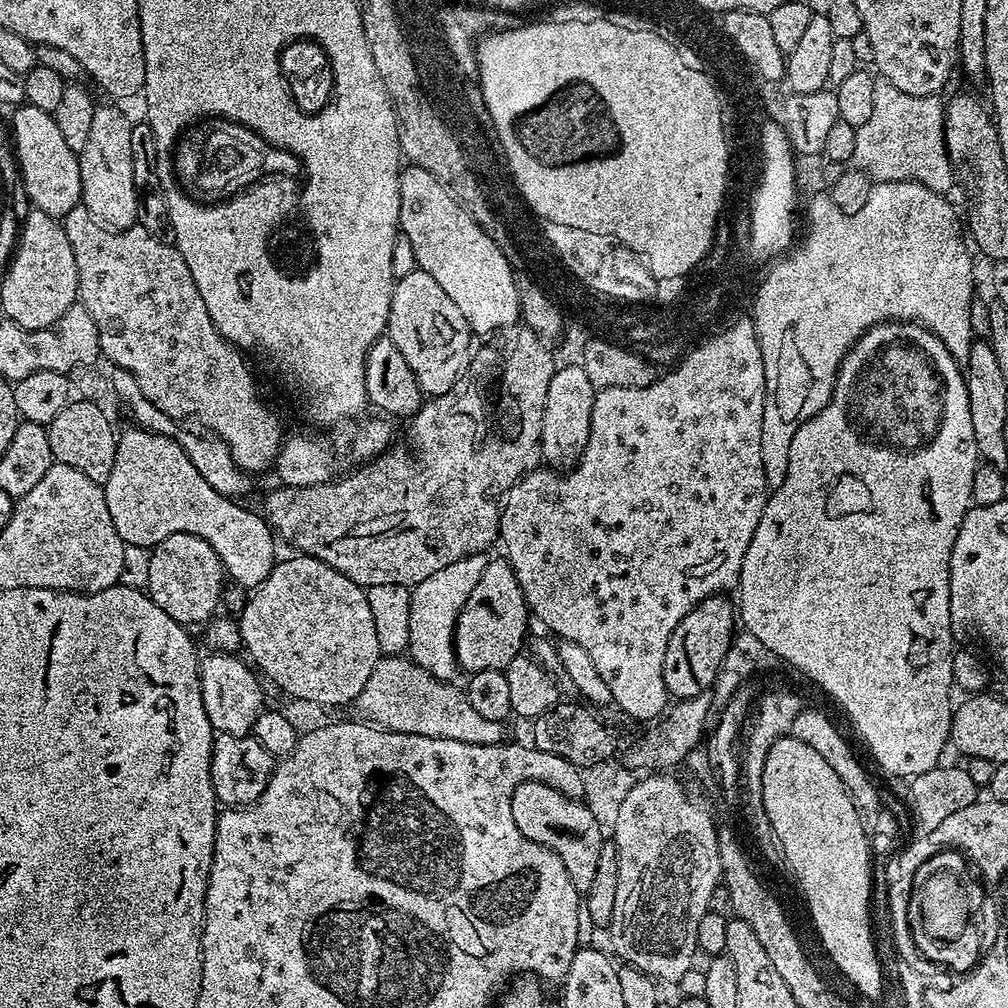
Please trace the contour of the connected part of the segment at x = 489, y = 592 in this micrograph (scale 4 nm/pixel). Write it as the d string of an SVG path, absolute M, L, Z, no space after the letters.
M489 559L482 578L478 578L474 590L470 590L470 598L466 598L456 619L456 662L468 674L507 668L512 659L525 651L529 639L530 613L522 586L518 586L518 578L507 559L499 559Z

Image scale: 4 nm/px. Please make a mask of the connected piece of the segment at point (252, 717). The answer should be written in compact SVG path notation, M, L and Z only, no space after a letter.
M212 652L208 654L208 657L205 655L201 659L202 706L206 706L206 718L210 718L213 733L225 732L235 736L249 735L254 722L261 712L265 711L264 692L260 689L261 677L243 659L240 661L240 658L236 654Z

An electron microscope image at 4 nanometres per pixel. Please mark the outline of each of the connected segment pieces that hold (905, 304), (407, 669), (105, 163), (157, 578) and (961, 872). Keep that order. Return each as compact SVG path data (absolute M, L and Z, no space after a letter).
M917 180L873 183L870 198L862 206L864 212L858 210L860 216L844 216L827 191L807 197L808 225L805 228L803 225L804 237L801 235L798 243L768 268L773 267L765 274L760 288L755 289L755 300L750 307L750 319L756 326L756 337L764 355L762 470L766 470L769 489L782 486L790 442L794 442L798 426L814 418L830 402L840 359L862 333L885 320L907 318L923 322L939 335L947 348L955 349L956 344L963 345L969 339L968 331L974 328L971 320L973 253L966 243L961 221L960 224L956 221L956 212L947 199L947 195L932 192Z
M385 655L376 664L356 701L375 725L392 732L416 733L422 737L448 738L471 745L494 745L504 739L502 722L483 718L470 705L467 695L453 683L434 678L403 655Z
M98 106L94 110L94 123L86 146L79 152L82 174L82 206L101 225L112 230L123 230L137 223L140 196L136 192L138 174L134 170L130 134L133 121L120 108Z
M170 534L170 538L162 538L162 542L158 542L150 550L150 582L146 589L148 597L162 610L166 610L166 614L170 614L174 622L185 626L207 625L217 615L219 608L216 607L219 606L220 595L224 592L224 580L226 584L224 563L220 561L218 554L214 554L214 546L194 534Z
M956 850L937 852L915 865L910 881L909 924L918 950L933 965L945 964L956 974L971 972L982 956L980 911L984 900L986 904L986 892L969 861Z

